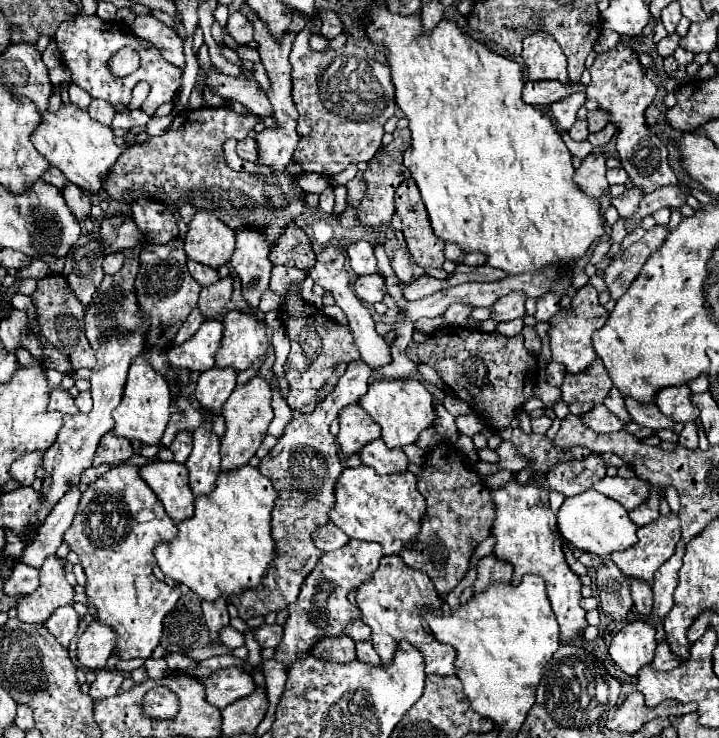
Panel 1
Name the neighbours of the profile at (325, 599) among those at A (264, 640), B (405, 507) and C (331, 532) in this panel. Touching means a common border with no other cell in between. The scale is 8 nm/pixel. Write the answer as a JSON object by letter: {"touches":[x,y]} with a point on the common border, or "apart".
{"A":{"touches":[281,638]},"B":{"touches":[370,541]},"C":{"touches":[337,548]}}

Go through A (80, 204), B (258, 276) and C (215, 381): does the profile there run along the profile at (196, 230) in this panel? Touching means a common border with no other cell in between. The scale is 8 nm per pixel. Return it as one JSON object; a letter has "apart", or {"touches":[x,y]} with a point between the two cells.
{"A":"apart","B":{"touches":[234,248]},"C":"apart"}

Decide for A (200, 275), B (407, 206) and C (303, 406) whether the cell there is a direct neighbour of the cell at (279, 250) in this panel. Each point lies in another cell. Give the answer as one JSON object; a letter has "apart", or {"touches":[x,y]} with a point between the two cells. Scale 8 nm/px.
{"A":"apart","B":"apart","C":{"touches":[291,266]}}

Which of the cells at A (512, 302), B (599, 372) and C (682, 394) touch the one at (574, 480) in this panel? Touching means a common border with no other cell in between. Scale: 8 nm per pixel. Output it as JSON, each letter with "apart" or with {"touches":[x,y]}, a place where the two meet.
{"A":"apart","B":"apart","C":"apart"}

